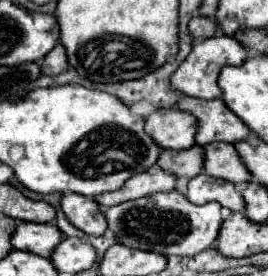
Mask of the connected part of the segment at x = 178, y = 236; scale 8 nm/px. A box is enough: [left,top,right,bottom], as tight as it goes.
[104,192,224,256]

